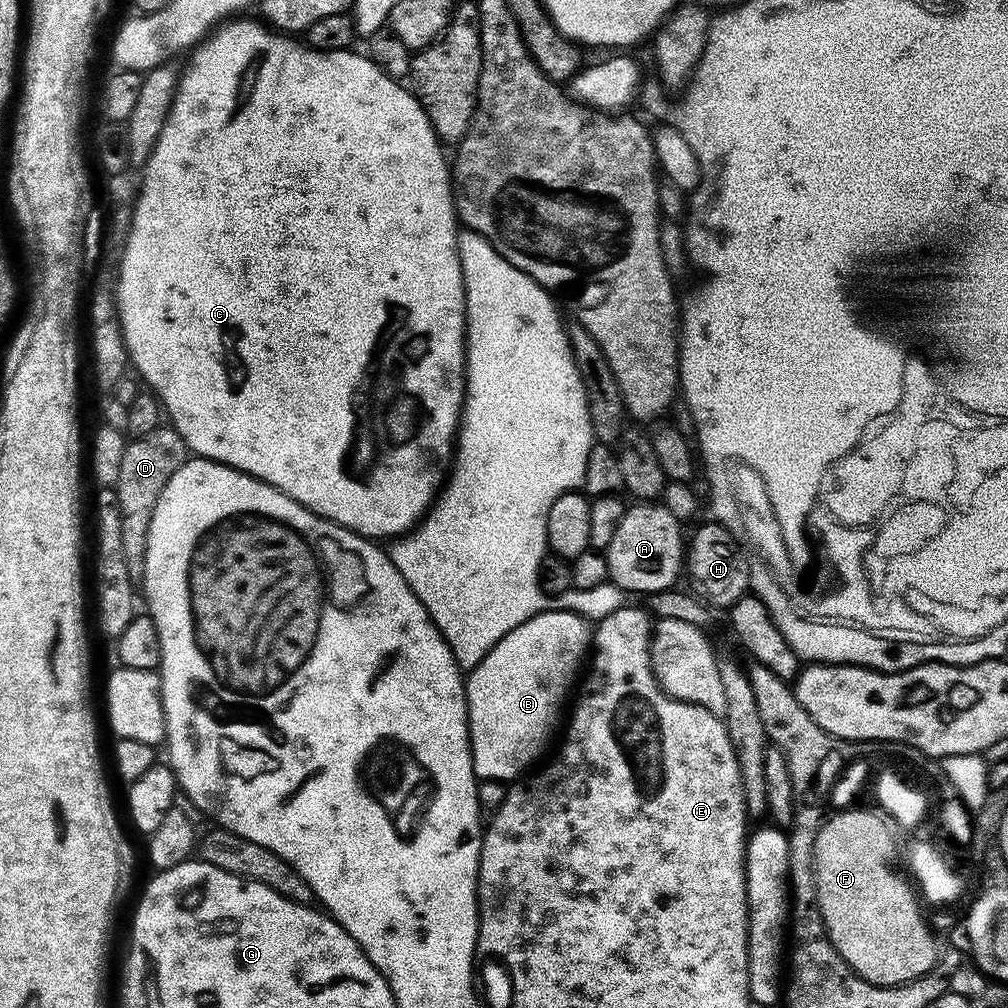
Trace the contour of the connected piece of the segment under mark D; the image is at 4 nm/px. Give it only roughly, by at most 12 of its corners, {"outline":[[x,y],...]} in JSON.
{"outline":[[179,432],[129,439],[114,485],[122,554],[143,577],[154,506],[189,459]]}

